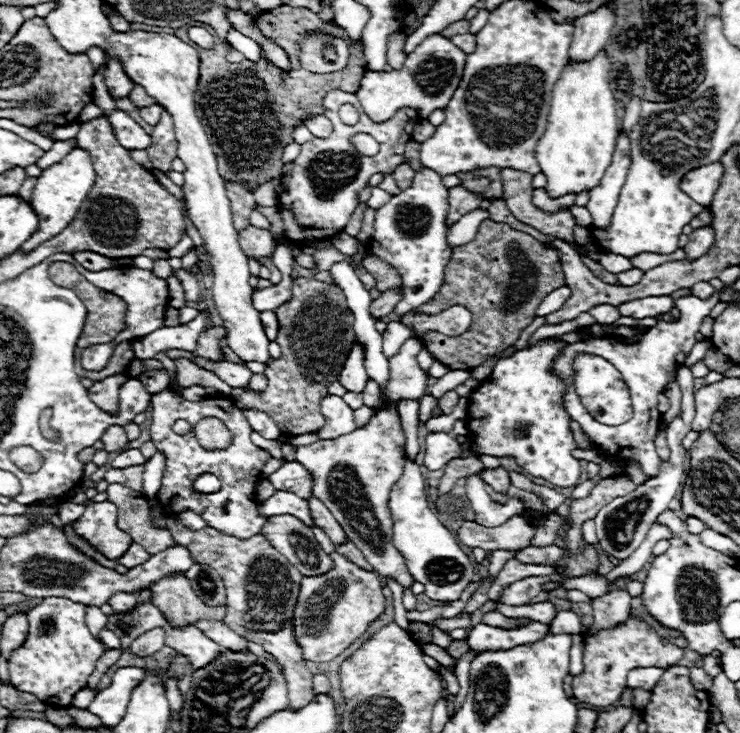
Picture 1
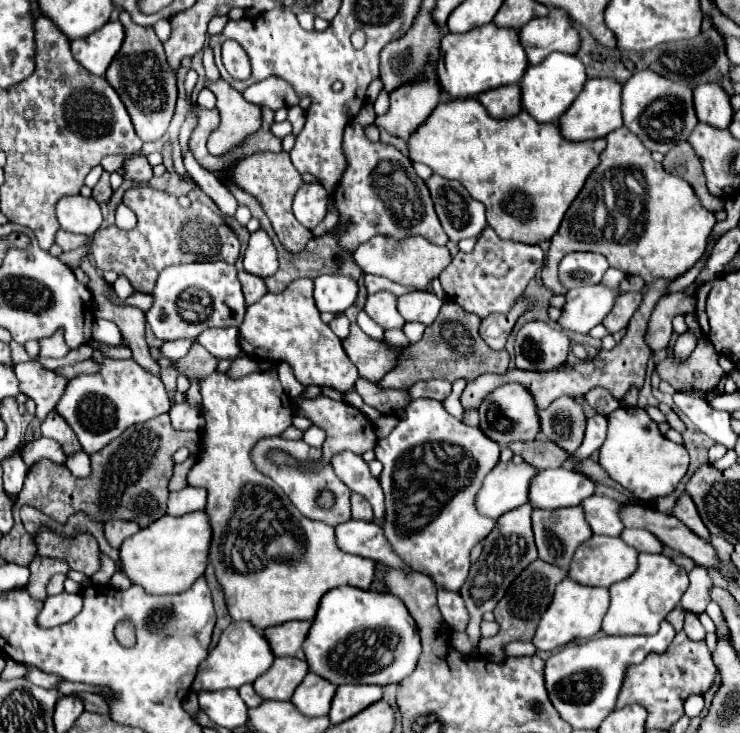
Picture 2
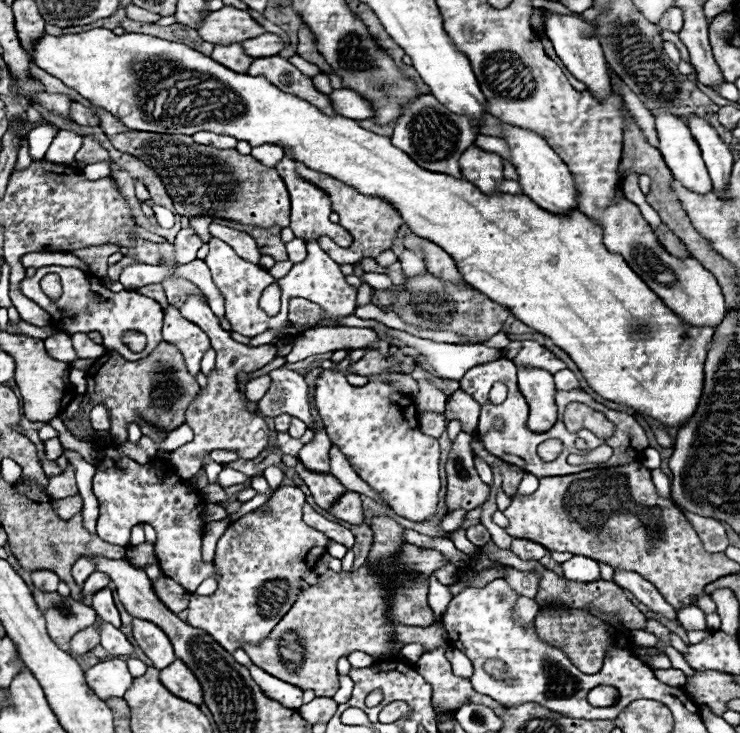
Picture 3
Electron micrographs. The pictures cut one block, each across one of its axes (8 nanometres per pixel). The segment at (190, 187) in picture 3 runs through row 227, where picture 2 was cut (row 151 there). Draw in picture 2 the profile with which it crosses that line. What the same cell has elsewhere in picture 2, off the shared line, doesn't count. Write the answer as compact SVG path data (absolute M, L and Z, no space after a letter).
M280 150L280 152L254 152L250 156L240 158L232 168L230 168L230 184L242 188L244 192L252 194L262 210L266 212L266 216L272 222L272 228L278 236L278 240L282 242L282 246L290 252L300 252L306 242L312 238L312 232L306 230L294 216L292 212L292 202L296 192L300 190L302 184L302 174L296 172L296 168L290 164L290 154Z

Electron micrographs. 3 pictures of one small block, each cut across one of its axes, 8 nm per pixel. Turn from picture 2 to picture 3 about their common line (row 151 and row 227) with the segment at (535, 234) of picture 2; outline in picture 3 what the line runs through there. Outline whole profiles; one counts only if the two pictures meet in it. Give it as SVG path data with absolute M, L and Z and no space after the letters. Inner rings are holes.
M94 28L90 32L64 36L44 34L44 38L40 38L40 44L34 46L32 60L36 60L36 64L48 74L60 78L66 86L76 88L92 104L102 106L104 110L118 116L130 130L186 136L208 130L234 136L236 140L246 140L250 142L250 146L286 146L294 152L294 160L304 162L308 168L334 176L336 180L356 188L360 194L384 198L388 204L396 206L396 212L404 218L404 224L416 236L438 244L454 258L462 278L472 288L476 288L490 300L508 306L520 322L532 326L536 332L548 336L558 348L562 348L576 362L588 386L596 394L610 402L626 404L634 408L636 414L648 416L650 420L656 420L666 428L680 428L688 422L688 418L694 416L702 398L704 360L712 342L714 328L694 328L672 314L620 254L612 254L606 250L604 228L586 214L574 210L572 214L558 216L542 210L524 194L488 196L468 180L424 170L408 154L392 146L388 136L370 132L358 126L356 120L344 118L340 114L328 116L310 102L282 92L278 86L272 86L264 76L250 76L228 70L210 56L204 56L202 52L192 50L180 42L170 42L138 32L116 36L108 28ZM184 80L192 80L192 88L184 88ZM190 90L198 94L198 114L206 114L202 122L188 122L186 116L176 114L182 94L188 94Z

